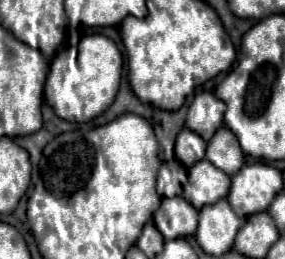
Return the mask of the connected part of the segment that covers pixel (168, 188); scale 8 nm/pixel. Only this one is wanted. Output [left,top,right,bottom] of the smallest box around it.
[156,160,188,198]

